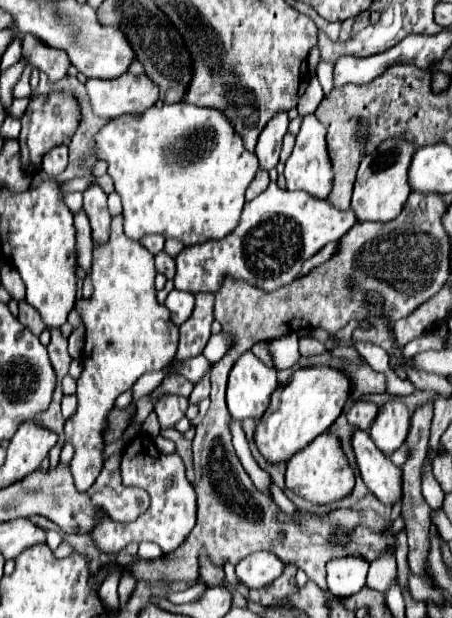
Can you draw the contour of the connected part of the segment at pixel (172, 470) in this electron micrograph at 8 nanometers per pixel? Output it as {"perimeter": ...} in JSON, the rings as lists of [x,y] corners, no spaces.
{"perimeter":[[[140,434],[124,450],[122,480],[126,486],[144,488],[150,494],[152,504],[132,524],[114,524],[114,522],[106,520],[106,516],[100,514],[98,524],[96,524],[94,532],[90,534],[92,540],[98,544],[98,548],[102,552],[110,554],[110,552],[120,552],[130,542],[146,542],[146,540],[156,542],[162,548],[164,556],[168,556],[176,548],[180,548],[196,524],[196,494],[194,494],[194,488],[186,480],[184,464],[180,460],[180,456],[178,454],[170,454],[170,456],[160,454],[158,448],[154,446],[154,442]]]}

